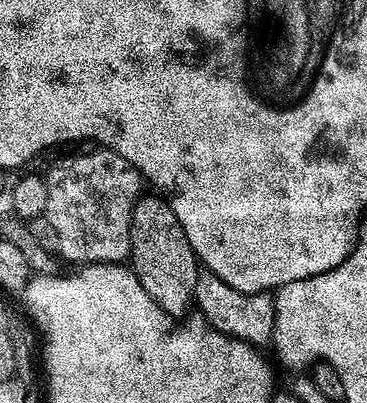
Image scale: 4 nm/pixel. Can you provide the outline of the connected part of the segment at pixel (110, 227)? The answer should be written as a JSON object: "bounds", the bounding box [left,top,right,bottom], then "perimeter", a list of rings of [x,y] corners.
{"bounds":[44,148,146,263],"perimeter":[[[93,148],[93,153],[80,153],[77,157],[64,157],[46,173],[46,211],[44,216],[58,235],[59,256],[78,263],[120,263],[132,252],[130,227],[132,212],[139,204],[146,185],[140,173],[129,161],[112,149]]]}

